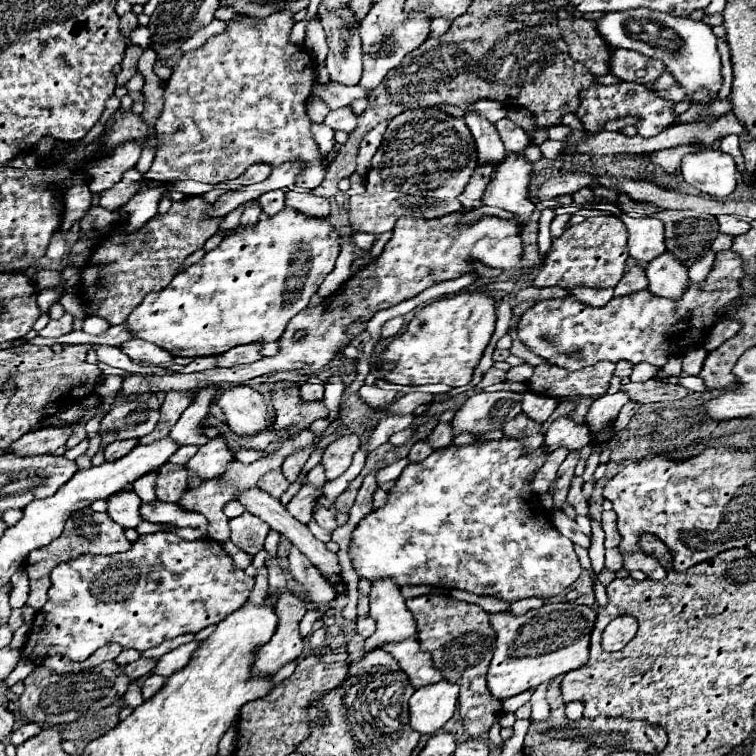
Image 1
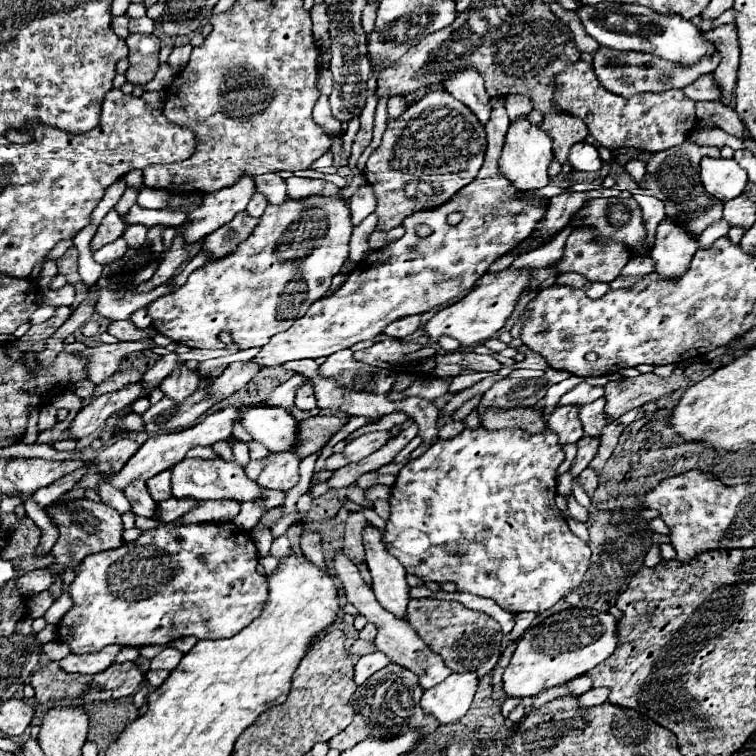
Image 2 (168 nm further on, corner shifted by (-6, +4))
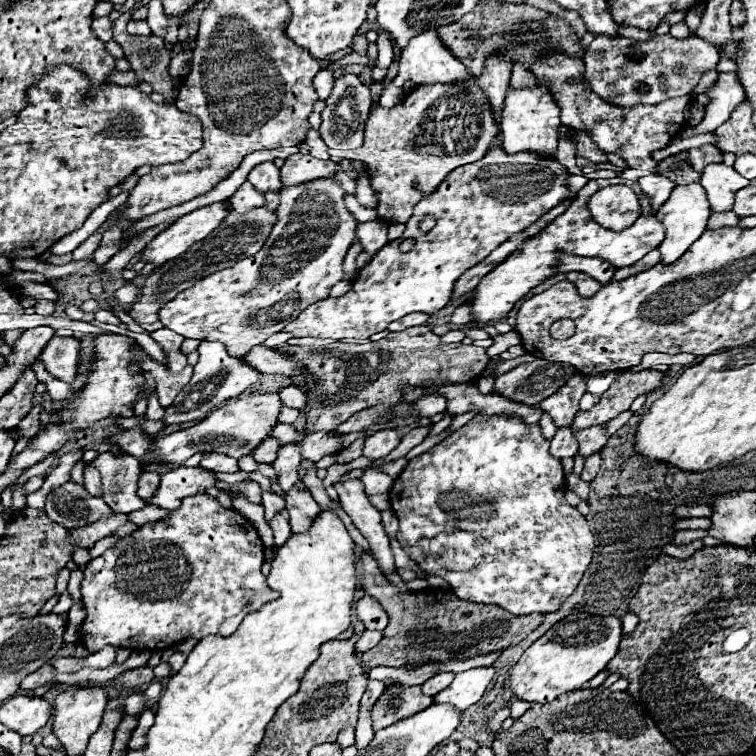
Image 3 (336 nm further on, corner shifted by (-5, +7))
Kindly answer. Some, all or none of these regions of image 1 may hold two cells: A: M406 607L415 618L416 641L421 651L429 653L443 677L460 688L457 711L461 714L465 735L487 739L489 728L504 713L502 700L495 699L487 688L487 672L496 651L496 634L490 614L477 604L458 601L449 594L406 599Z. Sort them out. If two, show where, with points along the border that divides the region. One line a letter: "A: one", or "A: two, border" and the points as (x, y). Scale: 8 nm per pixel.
A: one

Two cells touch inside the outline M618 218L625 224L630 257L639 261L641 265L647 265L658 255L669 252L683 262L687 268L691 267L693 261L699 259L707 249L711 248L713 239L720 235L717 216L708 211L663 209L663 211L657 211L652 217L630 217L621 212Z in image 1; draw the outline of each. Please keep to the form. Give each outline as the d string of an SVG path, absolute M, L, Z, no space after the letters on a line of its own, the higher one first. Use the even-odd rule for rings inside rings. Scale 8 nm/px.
M681 208L663 209L663 211L656 212L656 217L664 223L666 252L677 257L687 268L693 265L695 259L699 259L707 249L711 248L713 239L720 235L717 216L708 211Z
M621 212L618 218L625 224L630 257L647 265L658 255L666 253L664 223L656 215L630 217Z

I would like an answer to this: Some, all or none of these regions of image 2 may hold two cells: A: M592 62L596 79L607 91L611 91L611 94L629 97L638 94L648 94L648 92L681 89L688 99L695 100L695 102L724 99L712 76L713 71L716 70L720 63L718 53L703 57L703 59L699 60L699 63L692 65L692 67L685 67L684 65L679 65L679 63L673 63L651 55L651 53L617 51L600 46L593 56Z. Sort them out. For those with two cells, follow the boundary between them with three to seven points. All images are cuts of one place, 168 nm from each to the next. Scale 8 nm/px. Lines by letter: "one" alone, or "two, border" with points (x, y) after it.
A: two, border (711, 74), (701, 74), (683, 89)

